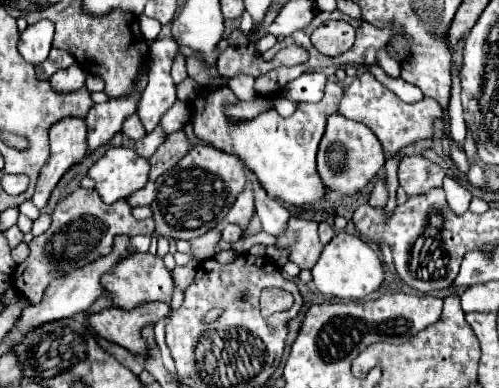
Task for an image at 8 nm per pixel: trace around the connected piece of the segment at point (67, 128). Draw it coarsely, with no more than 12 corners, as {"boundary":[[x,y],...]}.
{"boundary":[[65,118],[49,130],[51,156],[33,204],[43,210],[63,174],[87,154],[87,128]]}

